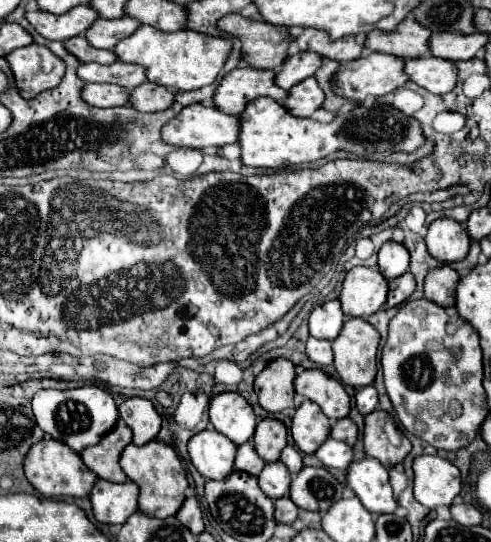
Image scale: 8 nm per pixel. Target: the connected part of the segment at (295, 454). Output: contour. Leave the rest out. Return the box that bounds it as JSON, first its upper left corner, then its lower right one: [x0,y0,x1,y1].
[281,445,303,475]

